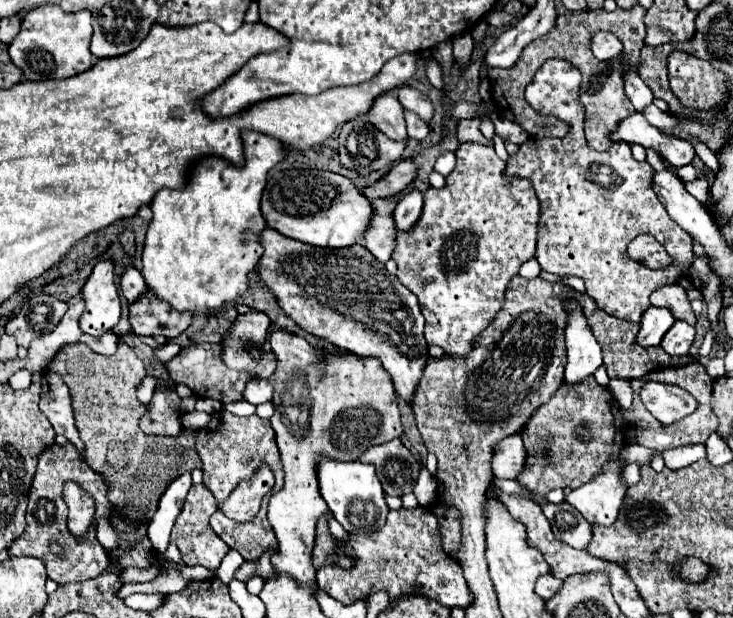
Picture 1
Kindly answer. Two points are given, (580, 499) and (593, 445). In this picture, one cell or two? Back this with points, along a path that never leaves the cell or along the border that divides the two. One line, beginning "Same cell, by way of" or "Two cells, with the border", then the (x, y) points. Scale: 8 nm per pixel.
Two cells, with the border (572, 490), (580, 488), (580, 486), (589, 482), (596, 474), (603, 470), (604, 464), (610, 458), (620, 454)

